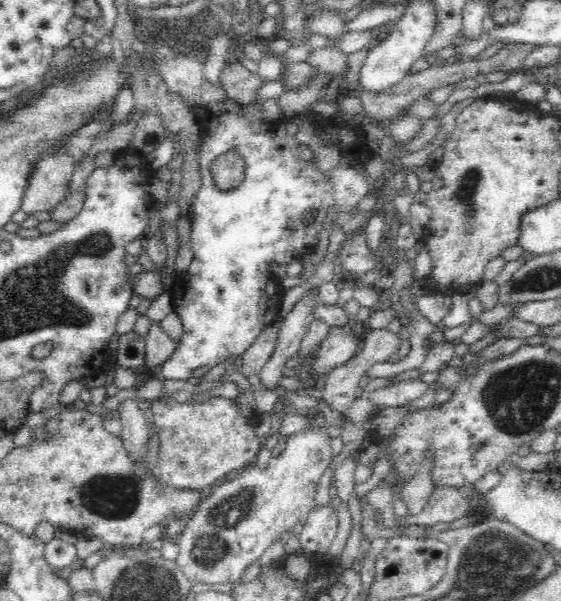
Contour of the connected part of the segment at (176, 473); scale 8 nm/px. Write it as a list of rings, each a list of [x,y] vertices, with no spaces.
[[[161,397],[151,402],[151,410],[160,446],[157,466],[160,481],[179,491],[209,490],[226,473],[254,463],[263,447],[264,439],[254,432],[258,417],[242,418],[234,400],[212,397],[203,403],[188,404]]]

